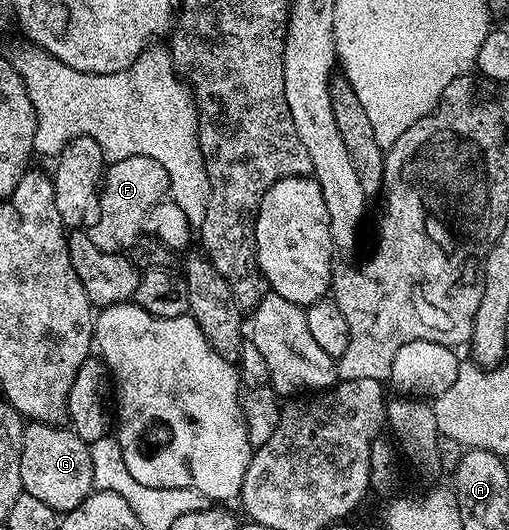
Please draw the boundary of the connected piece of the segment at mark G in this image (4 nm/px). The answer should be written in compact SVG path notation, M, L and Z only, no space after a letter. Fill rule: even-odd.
M28 422L23 429L23 444L21 445L21 485L26 494L37 497L37 501L45 501L45 505L49 505L49 509L60 513L77 509L77 505L81 505L81 501L85 501L91 496L95 486L90 446L85 441L81 441L81 437L77 437L74 431L66 426Z

